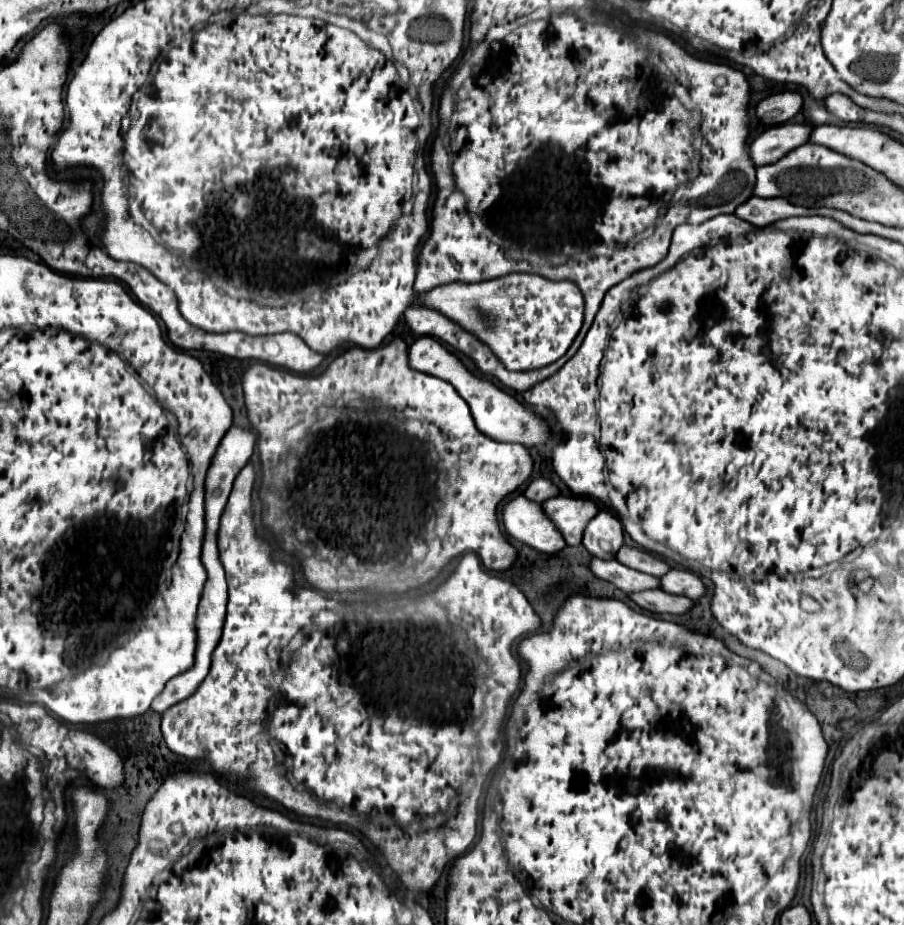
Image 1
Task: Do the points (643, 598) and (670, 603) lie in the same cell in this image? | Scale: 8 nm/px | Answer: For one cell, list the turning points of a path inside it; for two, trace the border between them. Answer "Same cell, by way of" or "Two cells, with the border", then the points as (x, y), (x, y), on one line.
Same cell, by way of (656, 597)

